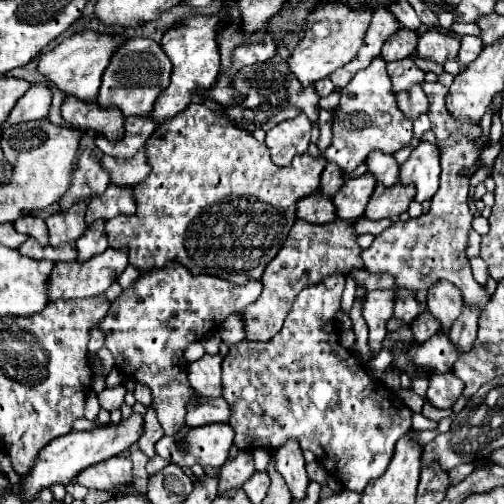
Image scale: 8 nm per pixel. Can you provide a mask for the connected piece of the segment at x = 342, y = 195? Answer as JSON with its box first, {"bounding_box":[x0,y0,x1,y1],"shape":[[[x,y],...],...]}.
{"bounding_box":[332,175,376,219],"shape":[[[362,175],[358,179],[348,179],[342,189],[332,197],[334,199],[334,207],[336,207],[336,215],[340,219],[356,219],[360,215],[364,215],[366,203],[374,191],[376,183],[372,175]]]}

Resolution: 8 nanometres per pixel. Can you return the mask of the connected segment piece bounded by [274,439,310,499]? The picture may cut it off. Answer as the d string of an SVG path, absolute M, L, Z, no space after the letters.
M290 439L290 443L274 451L274 457L276 457L276 469L286 479L292 499L304 499L310 479L304 471L304 457L302 457L302 449L298 447L298 443Z

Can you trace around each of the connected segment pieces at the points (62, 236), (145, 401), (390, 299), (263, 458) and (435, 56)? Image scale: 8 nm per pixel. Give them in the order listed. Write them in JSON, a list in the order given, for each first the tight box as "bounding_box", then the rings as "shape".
[{"bounding_box":[46,201,86,247],"shape":[[[80,201],[74,207],[70,207],[70,211],[50,215],[46,219],[50,231],[50,245],[58,247],[62,243],[74,243],[78,237],[82,237],[82,233],[86,231],[84,213],[86,213],[86,203]]]},{"bounding_box":[132,383,152,407],"shape":[[[136,383],[136,387],[134,387],[132,393],[134,393],[134,397],[136,397],[138,403],[142,403],[144,407],[150,407],[150,403],[152,403],[152,391],[144,383]]]},{"bounding_box":[364,291,394,357],"shape":[[[370,291],[366,295],[364,319],[370,327],[368,345],[370,345],[372,357],[376,357],[382,349],[382,341],[388,335],[386,321],[392,317],[392,313],[394,313],[394,295],[390,295],[390,291]]]},{"bounding_box":[252,447,270,471],"shape":[[[256,447],[256,449],[252,450],[255,450],[252,451],[255,469],[257,471],[265,471],[270,459],[269,451],[267,449],[262,449],[262,447]]]},{"bounding_box":[416,31,460,65],"shape":[[[426,31],[418,39],[416,53],[420,59],[430,59],[438,65],[444,65],[446,61],[452,61],[458,57],[460,39],[452,37],[450,33],[438,33],[438,31]]]}]

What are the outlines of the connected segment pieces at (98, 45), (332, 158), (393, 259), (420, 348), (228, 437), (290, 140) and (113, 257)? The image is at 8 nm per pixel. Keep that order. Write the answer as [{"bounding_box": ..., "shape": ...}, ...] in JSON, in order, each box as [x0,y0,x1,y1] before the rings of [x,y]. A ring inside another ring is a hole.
[{"bounding_box":[38,33,126,103],"shape":[[[82,33],[82,35],[72,35],[64,39],[58,47],[52,51],[40,55],[38,63],[38,73],[44,75],[56,89],[60,89],[64,95],[74,95],[76,99],[88,103],[94,101],[98,95],[100,87],[100,77],[106,69],[106,63],[110,63],[110,55],[124,43],[126,39],[114,39],[106,35],[96,35],[96,33]]]},{"bounding_box":[324,59,412,177],"shape":[[[374,59],[366,69],[358,71],[352,81],[340,91],[342,99],[338,109],[334,111],[334,139],[332,145],[324,151],[326,161],[336,163],[340,171],[348,177],[372,151],[382,153],[396,153],[398,149],[406,147],[412,139],[412,121],[406,119],[398,107],[396,97],[392,93],[392,83],[386,73],[384,59]]]},{"bounding_box":[360,83,490,311],"shape":[[[422,83],[424,93],[430,99],[428,117],[432,121],[432,131],[438,139],[438,145],[442,149],[442,173],[440,173],[440,189],[430,201],[430,211],[426,215],[420,215],[410,221],[398,221],[392,223],[386,231],[374,237],[374,243],[360,253],[364,261],[364,269],[370,273],[388,273],[394,277],[392,291],[410,291],[416,293],[420,289],[428,291],[438,281],[450,281],[454,283],[464,297],[464,303],[468,307],[474,307],[478,311],[484,311],[484,307],[490,301],[490,295],[484,285],[476,283],[472,277],[470,261],[466,257],[468,247],[468,233],[470,223],[474,215],[468,207],[468,179],[476,171],[474,161],[482,147],[488,145],[488,137],[480,141],[480,125],[478,127],[454,127],[454,119],[450,119],[450,113],[444,107],[444,99],[448,95],[448,89],[440,83]],[[458,135],[458,139],[454,139]]]},{"bounding_box":[408,335,458,373],"shape":[[[432,335],[424,343],[412,343],[408,349],[408,359],[414,365],[426,367],[430,373],[446,373],[452,369],[458,355],[448,335]]]},{"bounding_box":[156,425,234,469],"shape":[[[204,425],[184,431],[182,435],[162,437],[156,443],[156,453],[168,463],[176,463],[180,467],[200,465],[218,469],[228,459],[232,439],[234,431],[230,425]]]},{"bounding_box":[266,115,310,165],"shape":[[[306,115],[298,119],[282,121],[274,129],[266,133],[266,147],[270,149],[270,157],[276,165],[290,165],[292,157],[306,153],[310,145],[310,121]]]},{"bounding_box":[48,247,128,301],"shape":[[[108,247],[104,253],[96,255],[94,259],[88,259],[86,263],[56,263],[52,269],[52,275],[48,279],[48,301],[56,301],[56,299],[74,299],[74,297],[96,297],[102,295],[112,283],[114,279],[124,271],[124,267],[128,265],[128,255],[126,249],[112,249]]]}]

